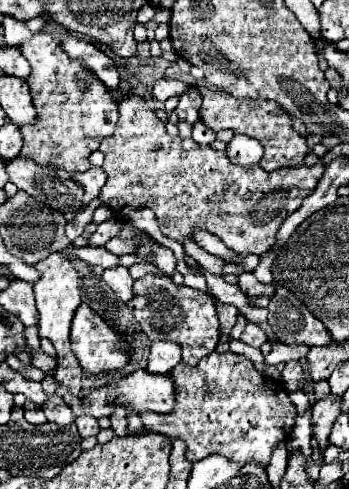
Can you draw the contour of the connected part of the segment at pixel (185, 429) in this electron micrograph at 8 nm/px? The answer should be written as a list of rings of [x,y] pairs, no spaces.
[[[212,352],[210,356],[202,358],[202,362],[198,366],[190,366],[184,370],[172,370],[170,378],[174,382],[176,388],[176,406],[170,414],[154,414],[152,411],[144,411],[139,413],[142,424],[148,432],[158,432],[164,434],[168,438],[182,438],[186,442],[186,460],[188,462],[198,462],[210,454],[222,454],[228,460],[236,462],[236,464],[244,464],[244,462],[252,462],[258,466],[268,466],[270,464],[270,454],[274,450],[274,446],[282,444],[292,428],[294,428],[294,420],[298,416],[296,406],[290,402],[288,392],[284,390],[282,382],[274,380],[274,388],[272,388],[272,380],[264,378],[254,364],[238,354],[232,352]]]

